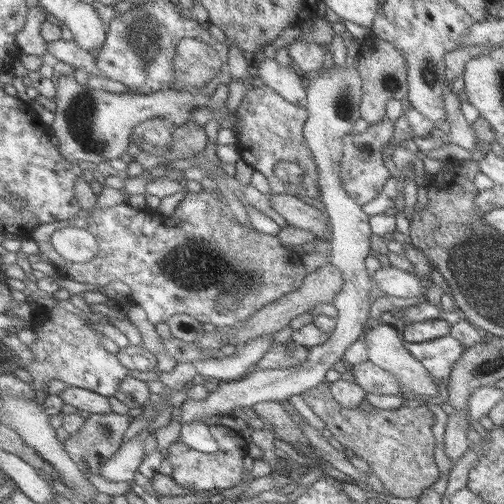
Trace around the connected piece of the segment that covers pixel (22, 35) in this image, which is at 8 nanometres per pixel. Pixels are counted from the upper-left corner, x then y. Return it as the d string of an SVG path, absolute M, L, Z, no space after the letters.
M39 5L29 8L23 28L18 30L14 36L21 53L31 54L40 59L47 53L48 42L45 42L40 35L40 26L43 21L45 21L45 14Z

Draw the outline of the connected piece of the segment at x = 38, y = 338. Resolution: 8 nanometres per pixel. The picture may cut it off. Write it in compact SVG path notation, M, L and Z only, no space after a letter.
M56 304L51 308L35 305L30 317L29 329L35 338L27 344L30 363L26 371L31 376L34 390L46 390L49 380L61 380L67 387L82 388L108 397L114 396L119 383L129 377L129 370L117 360L115 354L101 346L98 332L87 326L88 319L68 313Z

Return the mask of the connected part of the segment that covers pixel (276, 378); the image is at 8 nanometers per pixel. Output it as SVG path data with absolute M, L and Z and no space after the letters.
M332 65L325 72L308 82L304 89L306 98L306 115L302 135L304 143L311 151L317 177L319 198L323 204L324 215L327 216L330 228L329 264L337 268L341 276L340 291L334 296L332 305L336 308L337 316L334 318L334 330L322 344L308 349L305 361L292 367L251 370L237 381L224 381L219 387L212 386L210 393L203 400L186 400L180 404L181 420L183 423L199 421L200 418L214 414L226 414L235 408L249 408L259 401L281 402L295 394L301 394L321 381L324 381L325 372L333 368L339 361L347 347L359 339L366 329L368 315L368 292L370 286L370 273L364 267L364 260L369 255L369 237L371 232L368 226L368 216L361 208L345 194L339 179L339 159L342 138L350 132L354 121L360 118L358 106L361 100L361 79L356 66Z

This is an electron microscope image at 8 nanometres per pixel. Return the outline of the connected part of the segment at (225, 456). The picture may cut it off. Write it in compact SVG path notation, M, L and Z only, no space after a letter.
M210 425L209 432L216 440L216 449L209 454L187 448L176 440L166 449L164 459L171 464L171 479L181 488L190 492L217 489L232 489L238 485L245 472L247 444L239 431L222 425Z

